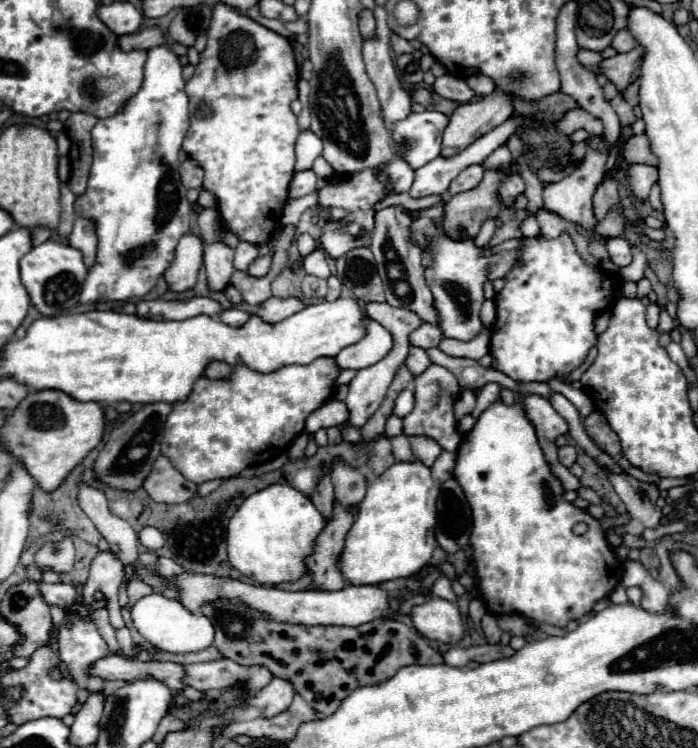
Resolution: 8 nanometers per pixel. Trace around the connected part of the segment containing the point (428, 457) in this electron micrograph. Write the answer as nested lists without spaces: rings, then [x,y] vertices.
[[[414,436],[414,438],[410,438],[410,444],[412,444],[412,452],[414,452],[414,456],[424,464],[424,466],[432,466],[434,464],[434,460],[440,456],[440,452],[442,452],[442,448],[438,446],[438,442],[436,440],[432,440],[432,438],[426,438],[426,436]]]

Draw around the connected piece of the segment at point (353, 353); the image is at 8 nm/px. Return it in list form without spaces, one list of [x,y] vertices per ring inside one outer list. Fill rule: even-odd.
[[[366,320],[366,328],[368,332],[360,342],[346,346],[334,356],[334,362],[340,370],[344,368],[360,370],[362,366],[372,366],[374,362],[382,360],[390,352],[390,346],[392,346],[390,332],[374,320]]]

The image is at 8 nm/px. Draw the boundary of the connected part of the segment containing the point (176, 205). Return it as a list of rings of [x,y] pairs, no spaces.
[[[166,42],[148,52],[144,84],[122,112],[98,120],[92,128],[94,162],[86,192],[74,200],[76,214],[94,222],[98,238],[96,266],[88,272],[80,292],[82,304],[142,298],[174,260],[178,240],[190,232],[192,204],[186,200],[178,172],[174,172],[188,126],[182,66]]]

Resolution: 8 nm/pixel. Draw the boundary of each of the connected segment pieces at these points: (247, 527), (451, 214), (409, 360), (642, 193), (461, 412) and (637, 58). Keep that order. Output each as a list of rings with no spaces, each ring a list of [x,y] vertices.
[[[272,484],[244,500],[226,528],[227,555],[230,564],[258,584],[274,586],[292,582],[306,574],[304,558],[314,548],[314,538],[326,520],[314,508],[308,496],[286,484]]]
[[[488,170],[476,188],[460,192],[446,202],[442,230],[448,238],[452,240],[476,238],[482,222],[498,216],[500,180],[502,180],[500,172]]]
[[[410,346],[410,352],[408,352],[406,360],[404,360],[404,366],[406,366],[414,376],[418,376],[418,374],[422,374],[422,370],[426,370],[426,366],[430,366],[430,358],[428,358],[426,350],[416,348],[416,346]]]
[[[632,164],[628,168],[628,182],[632,192],[640,198],[646,200],[650,194],[652,184],[656,182],[656,168],[654,166],[646,166],[646,164]]]
[[[464,390],[464,392],[460,394],[460,400],[458,400],[456,406],[454,406],[454,418],[456,418],[456,422],[460,422],[462,416],[470,414],[470,412],[474,410],[474,406],[476,406],[476,396],[474,396],[474,392],[472,392],[472,390]]]
[[[636,46],[634,50],[626,52],[626,54],[616,54],[614,58],[608,58],[602,62],[600,72],[614,82],[614,86],[618,88],[618,92],[624,92],[626,86],[632,82],[632,74],[640,68],[644,58],[644,48]]]

